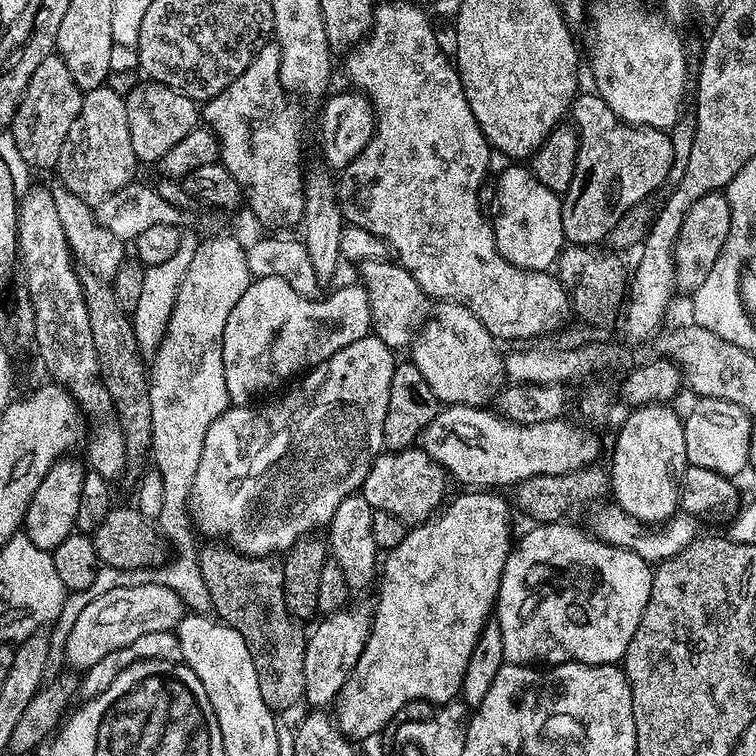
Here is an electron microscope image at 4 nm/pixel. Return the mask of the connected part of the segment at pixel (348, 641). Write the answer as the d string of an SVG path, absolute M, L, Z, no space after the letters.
M355 602L340 610L325 615L323 620L312 632L309 631L305 639L303 654L303 674L305 677L304 697L306 704L313 709L320 710L330 700L335 701L344 682L357 664L362 650L372 629L373 607L368 603Z

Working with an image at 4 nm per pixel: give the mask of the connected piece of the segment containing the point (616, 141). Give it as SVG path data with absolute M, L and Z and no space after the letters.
M595 94L577 95L570 120L580 141L574 178L562 193L562 230L569 245L596 246L603 236L611 237L618 221L629 215L635 204L665 186L674 162L674 147L667 131L625 124Z

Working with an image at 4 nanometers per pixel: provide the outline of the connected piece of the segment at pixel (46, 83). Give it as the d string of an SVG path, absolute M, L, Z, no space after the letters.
M53 54L46 58L38 69L34 70L30 85L24 91L23 100L8 128L19 154L31 169L50 170L55 167L70 125L80 112L83 95L59 55Z

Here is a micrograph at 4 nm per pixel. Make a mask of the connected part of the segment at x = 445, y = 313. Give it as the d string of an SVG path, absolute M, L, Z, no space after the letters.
M450 301L448 310L433 307L428 327L410 346L410 361L422 373L439 403L483 407L489 405L506 384L503 355L496 347L495 337L482 326L476 315Z

